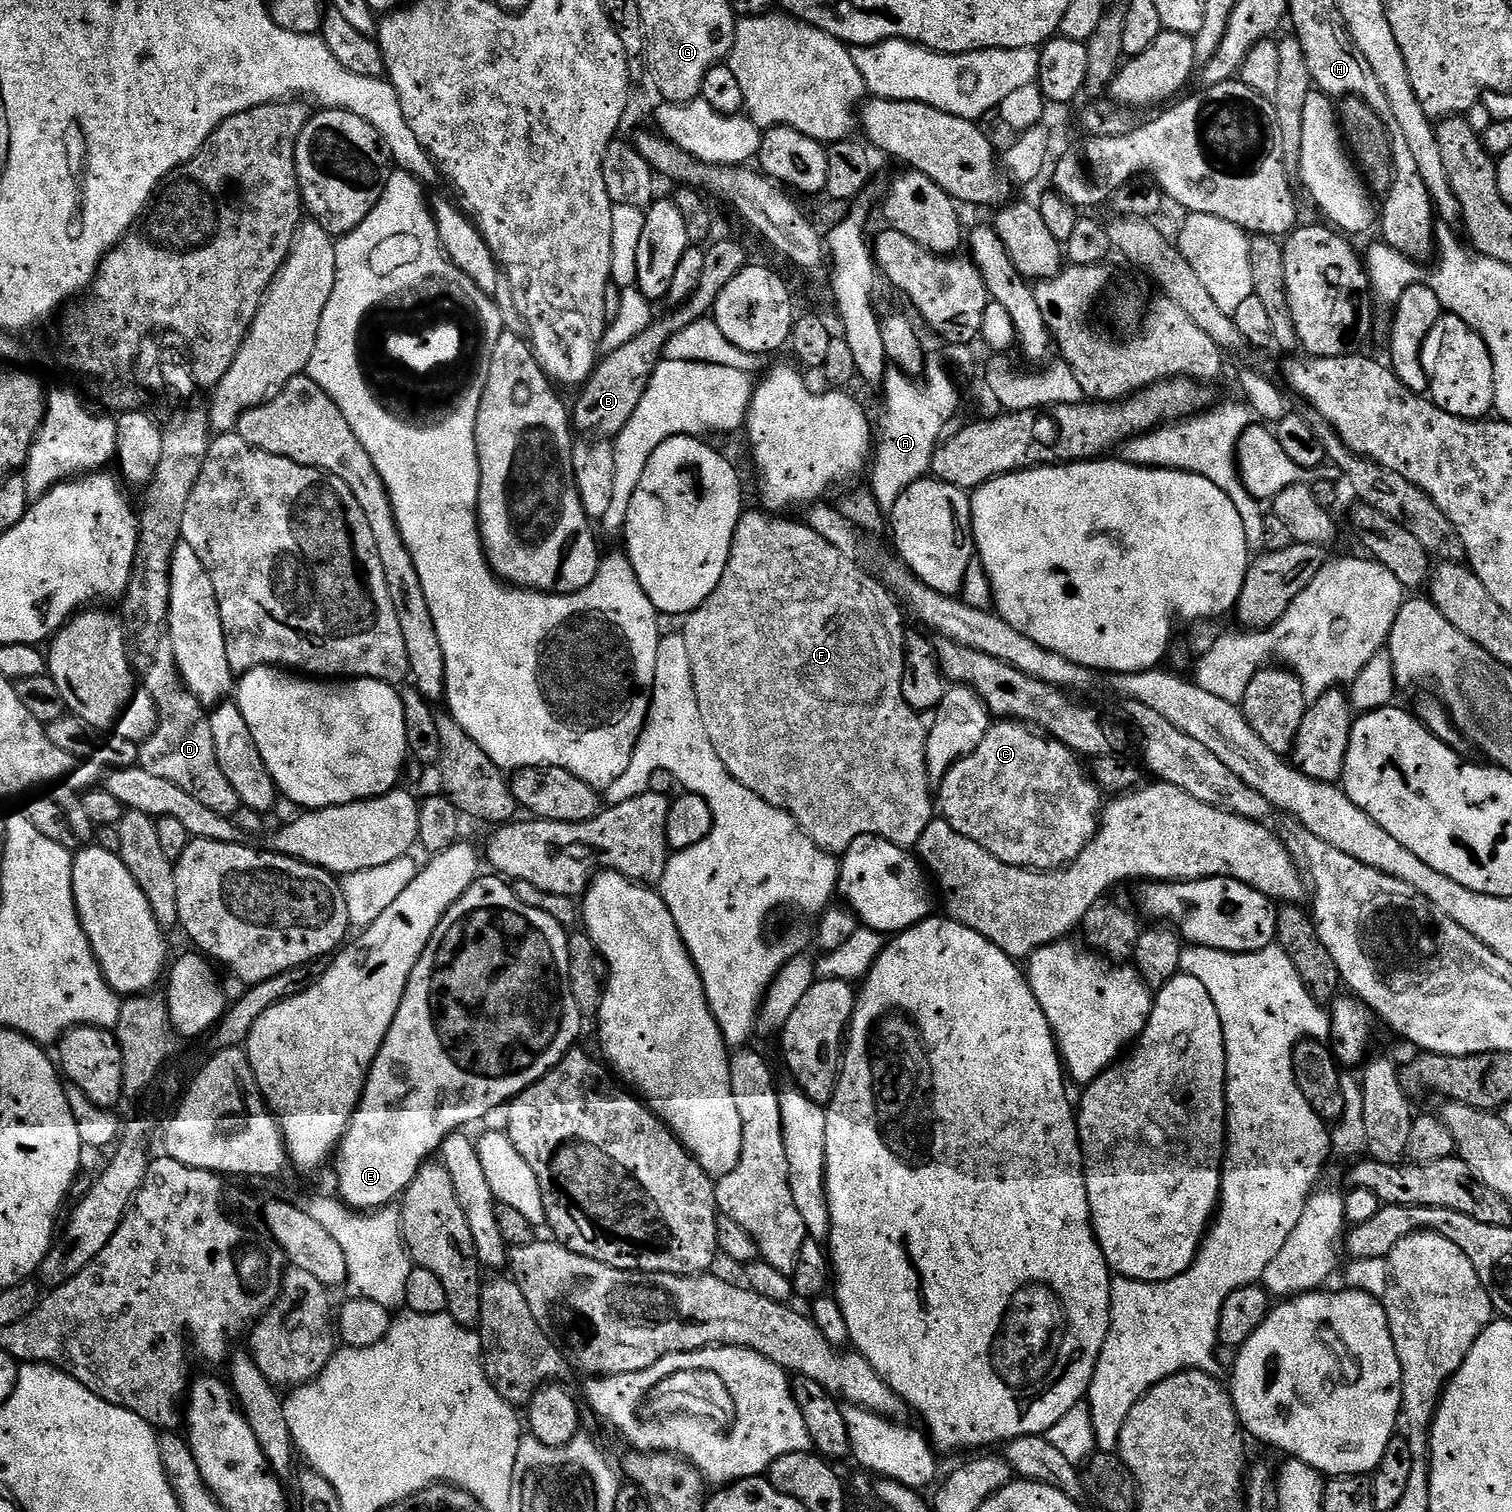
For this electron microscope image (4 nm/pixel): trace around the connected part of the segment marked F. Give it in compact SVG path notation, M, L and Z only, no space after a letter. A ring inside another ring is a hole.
M745 511L741 515L738 526L734 530L734 538L730 546L730 558L726 562L726 570L722 570L722 582L718 582L718 586L714 586L710 598L706 598L706 602L702 602L700 608L695 608L693 612L689 612L682 620L682 624L684 624L682 635L686 638L686 650L690 653L690 670L694 678L698 710L702 710L702 722L706 722L706 734L710 734L710 742L714 742L714 750L718 750L718 758L722 758L722 766L726 766L728 773L738 782L742 782L742 786L746 786L746 790L754 790L754 794L758 794L758 798L762 798L762 802L770 802L770 806L790 814L790 818L794 818L796 825L824 852L843 854L847 852L848 847L854 842L854 838L862 838L862 834L881 836L905 850L915 849L922 838L922 830L926 830L926 826L930 826L930 822L934 819L934 792L933 789L932 792L928 789L930 787L928 767L926 766L928 729L924 727L921 713L915 712L906 702L906 698L902 698L902 670L904 669L906 627L904 628L904 616L900 613L899 606L896 605L899 603L876 577L859 568L854 562L850 562L850 558L846 558L846 554L842 554L842 550L834 550L834 546L830 546L830 542L826 542L826 538L822 538L822 534L814 534L814 530L808 527L807 523L800 522L800 524L795 524L792 520L784 520L788 518L777 518L767 511L759 511Z

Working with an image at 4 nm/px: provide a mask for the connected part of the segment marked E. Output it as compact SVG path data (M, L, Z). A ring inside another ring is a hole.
M496 874L481 875L470 886L470 890L466 890L464 897L452 905L452 909L442 918L438 930L434 930L426 950L421 954L420 960L410 974L404 997L398 1006L398 1014L386 1034L380 1052L374 1058L372 1068L368 1071L368 1080L364 1083L364 1095L360 1098L360 1105L352 1117L348 1133L338 1145L338 1160L340 1156L338 1196L349 1208L379 1210L399 1201L421 1166L439 1153L448 1135L467 1129L469 1127L467 1124L490 1115L495 1108L503 1109L514 1097L521 1096L530 1085L543 1078L569 1050L577 1047L579 1040L576 1039L580 1036L582 1017L578 1010L578 1002L574 1002L574 994L570 994L568 938L569 933L561 924L554 922L550 914L542 914L542 910L534 910L526 906L526 902L518 902L511 883Z

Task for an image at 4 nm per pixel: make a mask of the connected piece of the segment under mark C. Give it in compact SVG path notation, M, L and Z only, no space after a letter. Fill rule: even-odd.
M996 720L989 727L986 738L982 738L982 742L978 742L975 750L970 755L963 756L944 775L943 780L939 781L939 815L951 828L958 830L958 834L970 838L970 842L978 842L978 846L982 846L982 850L986 850L991 856L998 858L998 862L1006 862L1010 866L1018 866L1019 868L1031 868L1038 872L1051 872L1053 868L1063 868L1064 865L1076 860L1078 854L1082 854L1082 850L1086 850L1086 846L1096 837L1096 829L1100 827L1102 793L1100 787L1092 779L1089 769L1085 765L1083 768L1080 764L1083 764L1081 757L1077 756L1075 752L1071 752L1062 742L1053 740L1039 731L1033 730L1027 724L1021 724L1015 720Z

